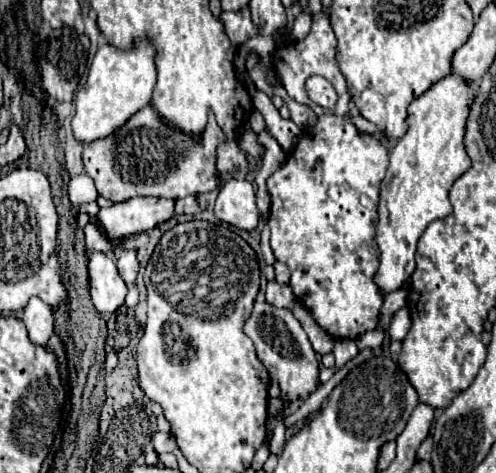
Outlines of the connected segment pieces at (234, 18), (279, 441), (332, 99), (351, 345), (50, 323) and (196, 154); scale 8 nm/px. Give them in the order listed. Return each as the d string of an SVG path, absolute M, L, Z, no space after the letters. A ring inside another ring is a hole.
M242 9L238 13L232 13L232 11L222 13L222 21L224 21L224 29L234 45L242 45L246 39L258 35L258 29L250 19L248 9Z
M280 417L278 419L278 425L274 429L272 441L270 441L270 455L280 455L282 449L284 449L284 443L286 443L286 427L284 427L282 417Z
M320 75L308 77L308 81L306 81L306 93L308 93L308 97L314 103L318 103L322 107L332 107L336 103L336 91L334 91L334 87L324 77L320 77Z
M336 339L334 341L334 357L336 367L342 367L346 361L350 361L358 353L358 347L352 339Z
M32 297L22 311L22 319L30 339L36 345L46 345L54 331L54 317L48 303L44 303L40 297Z
M148 105L110 137L84 145L82 161L86 173L94 179L98 193L112 203L120 203L138 195L178 199L216 189L216 147L222 141L224 133L212 115L202 133L202 141L194 141L190 135L166 127L154 107Z

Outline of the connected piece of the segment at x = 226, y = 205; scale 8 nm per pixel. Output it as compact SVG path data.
M228 179L216 199L214 215L238 229L252 231L258 227L260 213L256 207L254 187L246 179Z

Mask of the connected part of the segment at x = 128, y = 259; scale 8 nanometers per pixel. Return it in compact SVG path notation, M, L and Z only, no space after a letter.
M122 251L118 257L118 271L126 285L132 285L138 275L138 261L136 261L136 251Z

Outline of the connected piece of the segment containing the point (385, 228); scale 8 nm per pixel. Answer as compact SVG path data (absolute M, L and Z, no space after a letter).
M448 75L408 107L408 131L390 151L390 165L382 181L382 197L378 205L380 219L376 227L376 243L380 249L380 265L374 283L382 295L400 289L410 279L414 273L418 239L432 221L444 219L452 213L448 191L472 165L462 139L470 111L468 99L468 85L464 79Z

